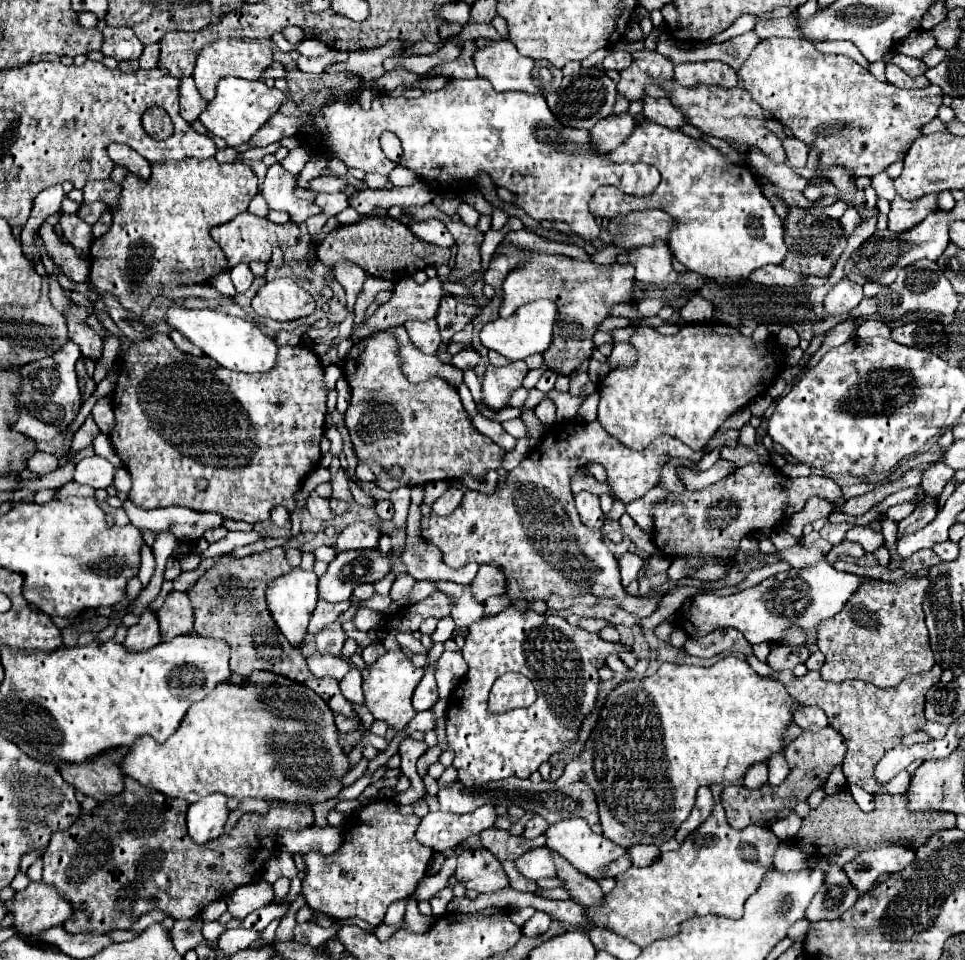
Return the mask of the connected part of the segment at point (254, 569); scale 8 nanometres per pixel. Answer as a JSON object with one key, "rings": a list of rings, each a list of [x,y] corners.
{"rings":[[[272,548],[272,550],[264,550],[258,554],[250,554],[244,558],[236,558],[232,554],[222,554],[214,566],[210,570],[206,570],[190,588],[188,588],[188,598],[194,610],[194,632],[200,636],[210,636],[210,638],[222,638],[228,642],[230,646],[230,670],[234,674],[242,674],[248,676],[252,670],[268,670],[280,676],[286,676],[294,682],[300,682],[308,688],[312,688],[320,698],[326,700],[326,704],[332,708],[332,712],[340,712],[344,716],[352,716],[352,702],[348,702],[338,686],[338,680],[334,678],[316,678],[310,674],[306,660],[302,656],[302,652],[296,646],[290,646],[290,642],[286,642],[286,636],[278,630],[278,626],[274,624],[274,618],[266,606],[266,584],[274,578],[278,578],[280,574],[288,572],[290,566],[284,558],[284,548]]]}

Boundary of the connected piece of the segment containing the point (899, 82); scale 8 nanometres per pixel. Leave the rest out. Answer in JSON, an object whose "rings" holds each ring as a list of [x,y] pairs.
{"rings":[[[886,64],[886,80],[898,88],[926,88],[930,84],[924,76],[910,78],[904,70],[900,70],[898,66],[892,66],[892,64]]]}

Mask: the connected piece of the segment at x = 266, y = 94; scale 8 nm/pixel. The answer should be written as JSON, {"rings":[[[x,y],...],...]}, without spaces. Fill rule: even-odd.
{"rings":[[[226,76],[218,82],[214,100],[208,102],[206,110],[200,114],[198,120],[204,124],[206,130],[214,132],[228,146],[236,148],[240,144],[246,144],[264,126],[264,122],[278,112],[284,100],[286,96],[280,90],[268,88],[262,80],[242,80],[242,78]]]}

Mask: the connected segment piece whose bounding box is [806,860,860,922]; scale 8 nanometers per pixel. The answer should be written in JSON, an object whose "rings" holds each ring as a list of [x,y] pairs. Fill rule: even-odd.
{"rings":[[[818,860],[816,866],[824,870],[824,884],[820,886],[818,894],[812,898],[806,918],[810,922],[818,920],[834,920],[840,914],[844,914],[854,902],[860,898],[858,890],[854,890],[854,884],[846,878],[844,870],[828,860]]]}

